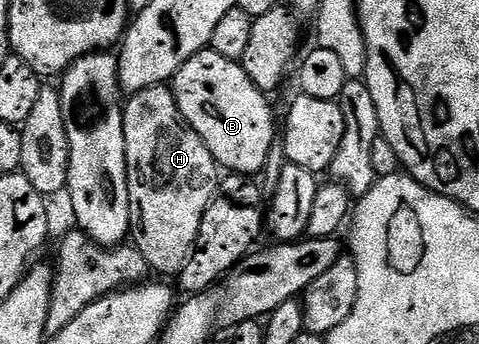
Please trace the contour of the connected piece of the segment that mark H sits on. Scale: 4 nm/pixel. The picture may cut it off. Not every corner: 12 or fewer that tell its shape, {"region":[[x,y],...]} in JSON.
{"region":[[168,84],[123,105],[135,248],[176,275],[219,166]]}

